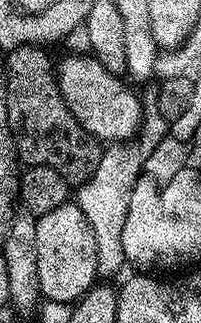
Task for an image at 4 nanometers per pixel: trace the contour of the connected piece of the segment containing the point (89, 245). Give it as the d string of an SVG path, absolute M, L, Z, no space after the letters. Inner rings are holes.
M77 203L55 206L51 214L37 217L35 250L39 250L39 286L46 301L72 305L98 283L95 234Z

